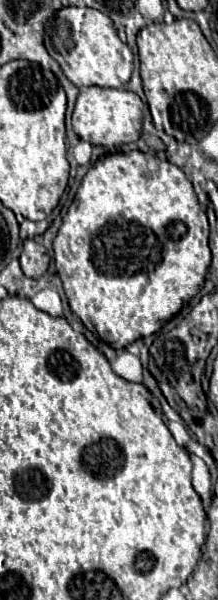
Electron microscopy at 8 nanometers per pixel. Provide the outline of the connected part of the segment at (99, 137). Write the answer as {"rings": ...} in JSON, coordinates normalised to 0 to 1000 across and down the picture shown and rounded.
{"rings":[[[381,145],[335,182],[335,215],[372,232],[408,235],[417,242],[509,245],[555,238],[610,238],[647,225],[647,202],[656,202],[647,178],[656,172],[638,158],[610,152]]]}

